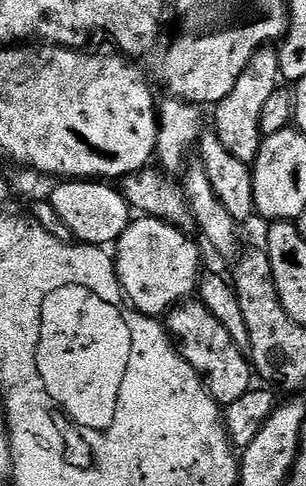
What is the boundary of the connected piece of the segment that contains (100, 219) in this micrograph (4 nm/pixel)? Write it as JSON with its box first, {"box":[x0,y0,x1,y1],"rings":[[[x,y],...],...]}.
{"box":[50,179,134,246],"rings":[[[64,179],[60,186],[50,194],[54,211],[62,215],[62,223],[72,229],[72,236],[83,239],[89,245],[111,246],[119,241],[126,231],[128,222],[133,220],[134,213],[128,200],[119,188],[111,189],[111,184],[101,183],[96,179]]]}

